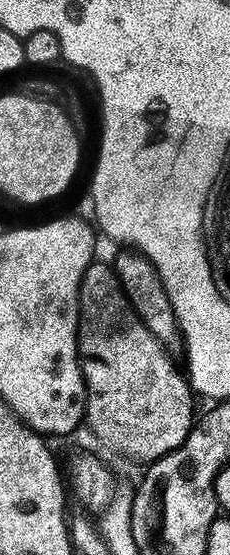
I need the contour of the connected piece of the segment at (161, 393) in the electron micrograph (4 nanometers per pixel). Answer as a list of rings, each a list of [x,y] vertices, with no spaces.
[[[100,261],[92,262],[87,268],[83,284],[79,290],[79,358],[83,365],[83,380],[87,386],[87,409],[85,412],[86,426],[91,426],[91,431],[104,443],[107,447],[112,447],[115,451],[120,451],[123,455],[128,455],[131,459],[147,459],[146,461],[154,461],[162,455],[169,455],[178,452],[182,448],[183,442],[189,438],[192,430],[197,422],[197,414],[195,415],[196,396],[191,390],[188,376],[182,370],[175,368],[175,363],[171,360],[168,348],[161,341],[157,341],[157,337],[153,337],[153,333],[149,333],[149,329],[145,329],[143,322],[135,315],[135,310],[131,308],[127,301],[126,295],[123,293],[122,287],[119,285],[119,279],[115,276],[114,266],[107,267]]]

